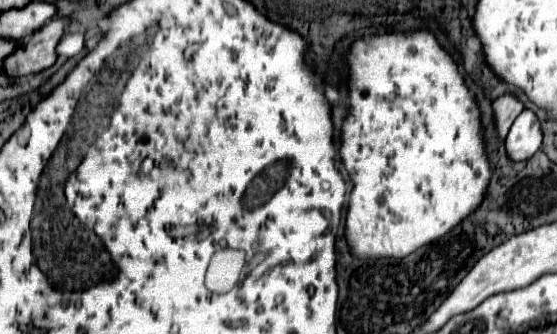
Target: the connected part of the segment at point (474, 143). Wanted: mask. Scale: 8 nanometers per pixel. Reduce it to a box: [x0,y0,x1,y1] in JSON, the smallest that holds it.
[340,31,490,257]

